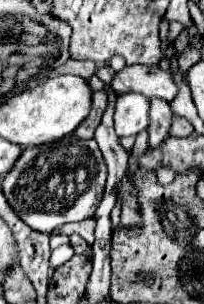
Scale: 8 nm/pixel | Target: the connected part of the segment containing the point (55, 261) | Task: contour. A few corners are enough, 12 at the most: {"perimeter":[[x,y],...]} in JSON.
{"perimeter":[[70,245],[52,251],[50,267],[60,267],[66,263],[74,251]]}

